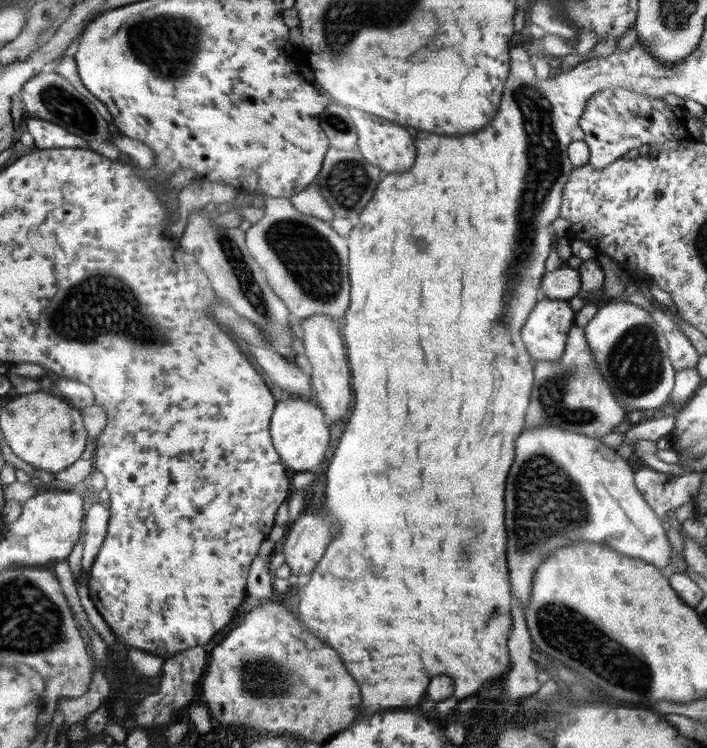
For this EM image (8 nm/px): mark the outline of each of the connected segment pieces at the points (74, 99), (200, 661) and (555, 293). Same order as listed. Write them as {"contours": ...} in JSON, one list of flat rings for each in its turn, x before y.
{"contours":[[[56,72,38,73,27,80,18,94,24,102,24,110,32,118,42,119,68,130,74,136,80,136,91,144,92,150,106,158,116,160,120,151,111,143,115,135,114,128,99,113,99,110,73,84]],[[202,646,188,648,174,658,165,659,158,686,160,702,154,720,170,720,174,708,184,708,196,696,196,682,205,673,208,652]],[[559,267,542,277,541,298,569,300,581,290,581,278,574,268]]]}

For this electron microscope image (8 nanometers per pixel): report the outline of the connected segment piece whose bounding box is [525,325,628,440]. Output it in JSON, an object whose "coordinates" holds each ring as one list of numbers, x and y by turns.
{"coordinates":[[574,325,567,334,562,356,555,361,533,361,535,376,525,416,526,429,556,426,601,440,627,420,627,410,618,402,606,379,598,370,586,342,585,330]]}

